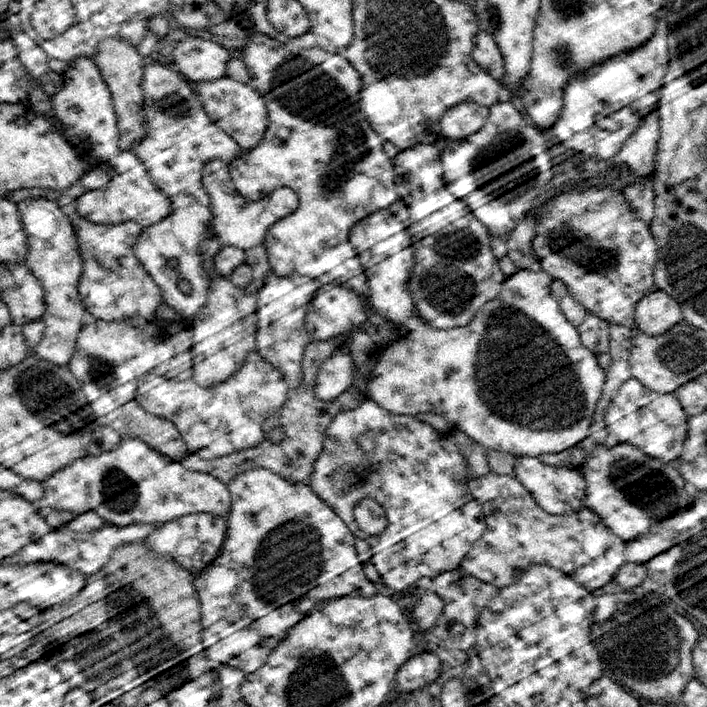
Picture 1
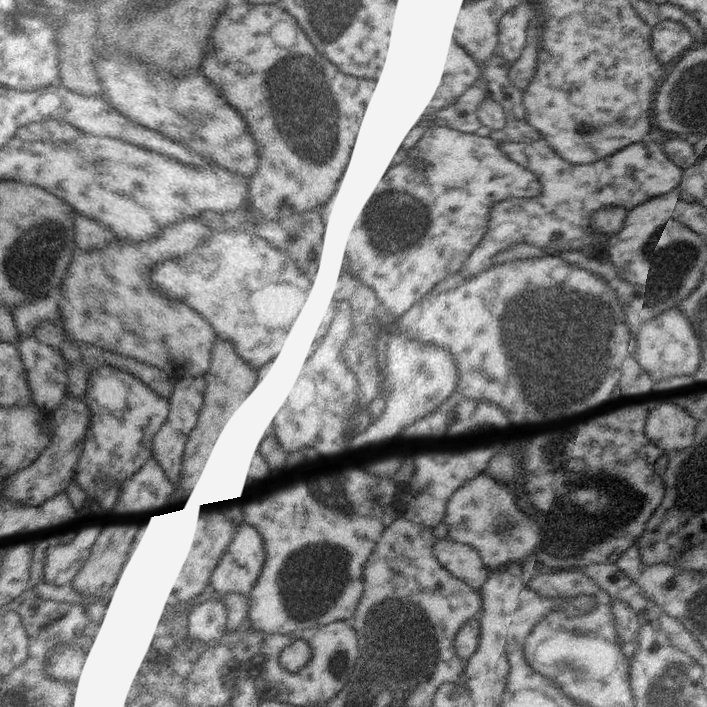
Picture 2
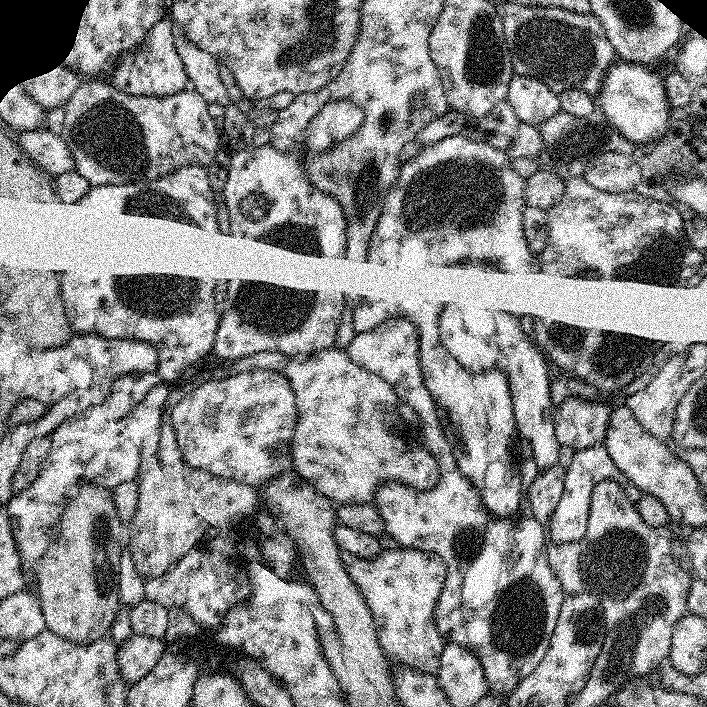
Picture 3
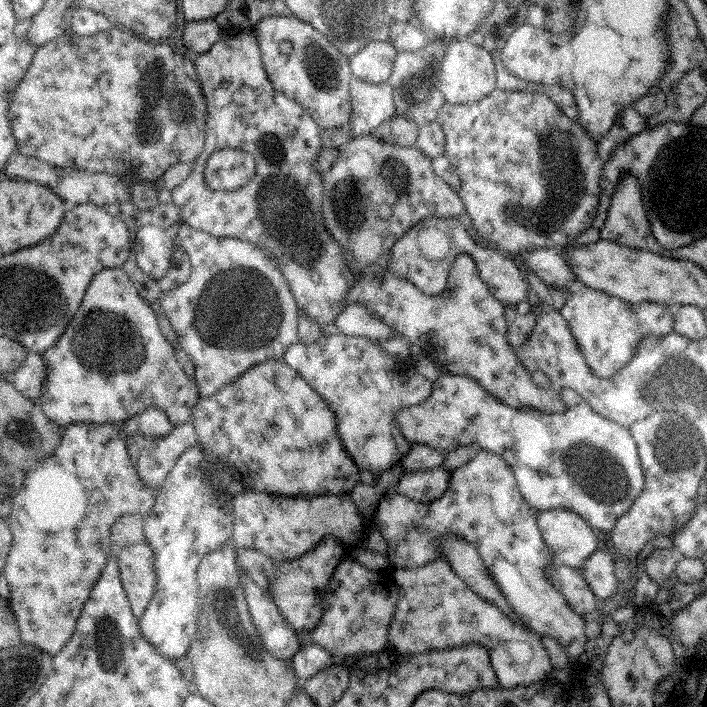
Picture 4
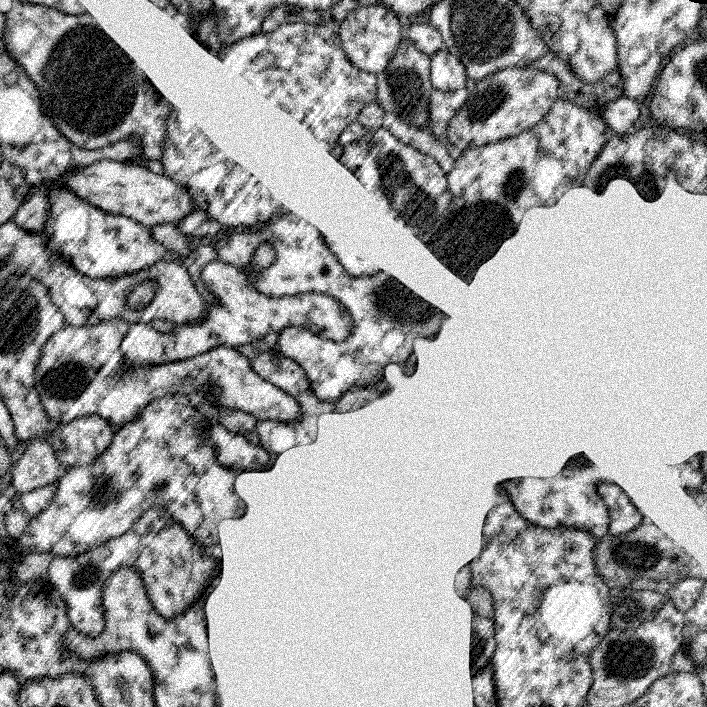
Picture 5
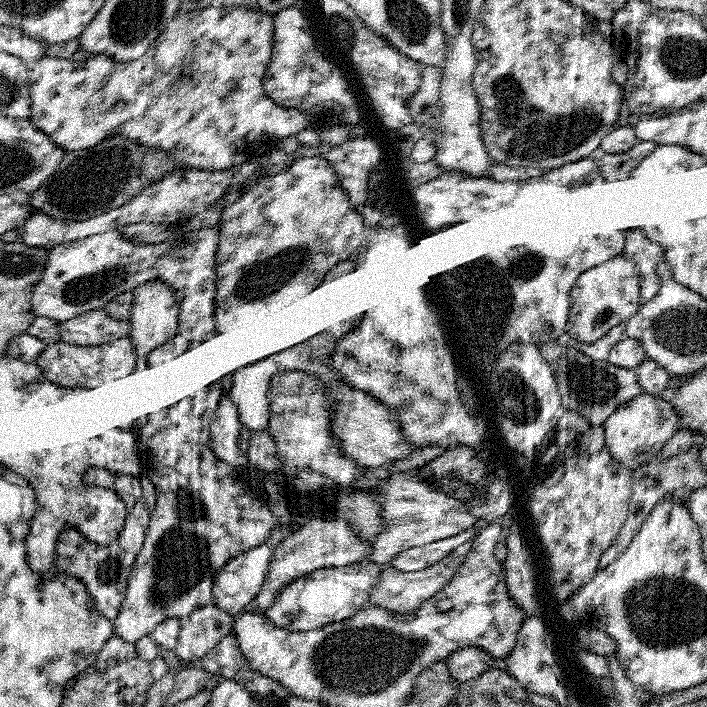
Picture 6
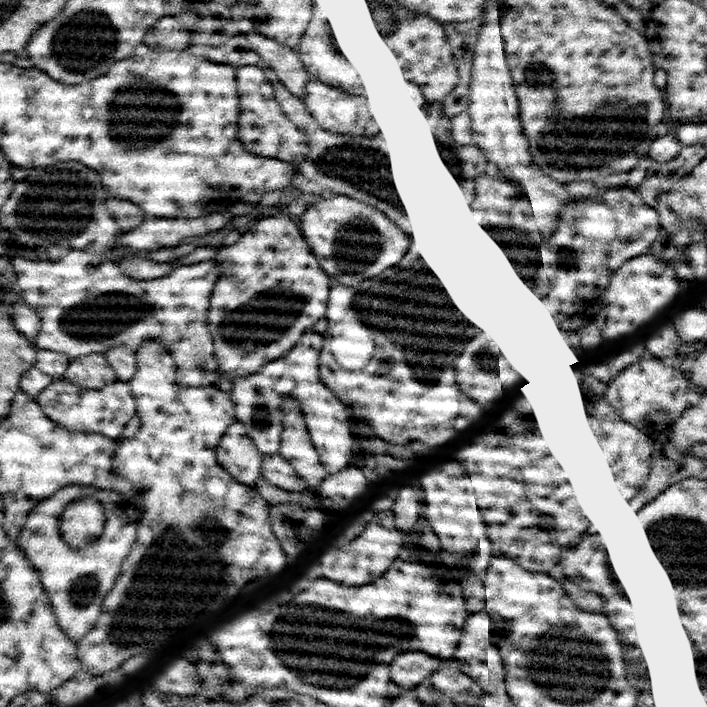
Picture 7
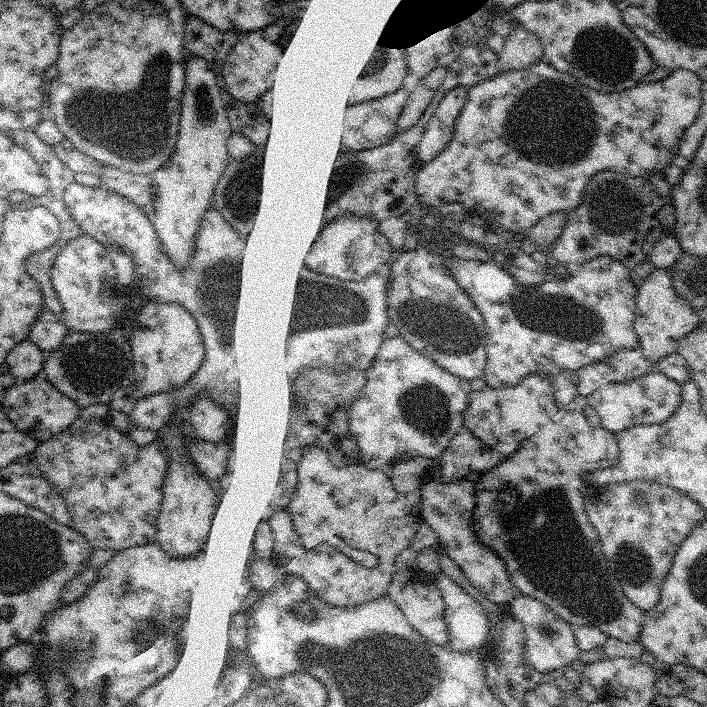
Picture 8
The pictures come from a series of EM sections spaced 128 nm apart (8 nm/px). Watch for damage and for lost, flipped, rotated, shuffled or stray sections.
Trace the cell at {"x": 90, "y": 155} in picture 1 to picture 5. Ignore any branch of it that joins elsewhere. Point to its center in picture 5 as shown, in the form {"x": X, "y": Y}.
{"x": 174, "y": 571}

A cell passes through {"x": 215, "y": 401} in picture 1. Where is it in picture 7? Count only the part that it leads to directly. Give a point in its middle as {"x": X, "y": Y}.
{"x": 273, "y": 288}

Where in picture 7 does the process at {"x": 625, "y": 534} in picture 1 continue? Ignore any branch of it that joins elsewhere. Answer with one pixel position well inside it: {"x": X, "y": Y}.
{"x": 637, "y": 299}

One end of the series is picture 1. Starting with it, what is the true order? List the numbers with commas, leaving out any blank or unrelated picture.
1, 2, 3, 4, 5, 6, 7, 8

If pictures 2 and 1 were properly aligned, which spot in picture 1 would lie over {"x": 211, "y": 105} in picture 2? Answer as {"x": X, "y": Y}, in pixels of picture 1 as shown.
{"x": 205, "y": 561}

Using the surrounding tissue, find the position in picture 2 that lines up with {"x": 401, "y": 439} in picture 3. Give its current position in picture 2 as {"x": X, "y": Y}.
{"x": 355, "y": 425}

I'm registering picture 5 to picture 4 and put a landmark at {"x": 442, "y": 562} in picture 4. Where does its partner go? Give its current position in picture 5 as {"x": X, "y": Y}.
{"x": 183, "y": 523}

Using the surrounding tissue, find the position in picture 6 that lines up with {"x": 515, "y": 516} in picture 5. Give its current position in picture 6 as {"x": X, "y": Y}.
{"x": 260, "y": 104}

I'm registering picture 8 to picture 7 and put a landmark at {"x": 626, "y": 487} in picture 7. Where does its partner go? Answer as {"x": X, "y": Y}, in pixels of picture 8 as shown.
{"x": 55, "y": 494}

